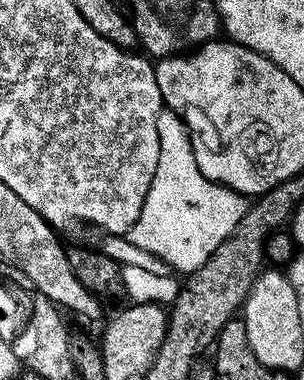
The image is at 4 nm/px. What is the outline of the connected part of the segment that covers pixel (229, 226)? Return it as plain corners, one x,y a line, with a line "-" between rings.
161,109
158,116
158,172
154,172
154,184
150,184
146,204
142,204
142,216
138,216
134,228
128,230
127,238
138,244
138,248
146,248
146,252
161,258
173,271
181,270
181,275
187,276
202,268
206,260
210,260
214,248
218,248
218,244
222,244
222,240
226,240
226,236
234,232
238,220
246,216
249,205
249,199
245,195
202,176
194,160
190,136
184,122
173,110

